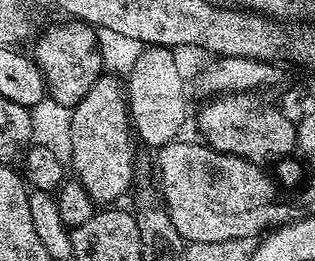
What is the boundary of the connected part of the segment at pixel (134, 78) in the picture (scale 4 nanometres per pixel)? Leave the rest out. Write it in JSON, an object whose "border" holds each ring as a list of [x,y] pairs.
{"border":[[[142,48],[139,59],[127,74],[127,100],[133,132],[142,146],[143,144],[153,145],[152,147],[170,145],[182,136],[181,128],[185,125],[185,112],[189,109],[188,103],[185,102],[185,87],[187,81],[179,75],[170,48]]]}

